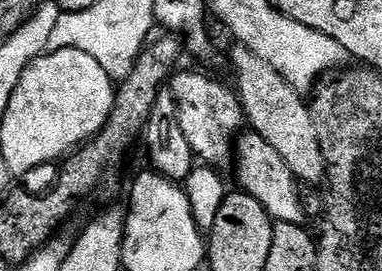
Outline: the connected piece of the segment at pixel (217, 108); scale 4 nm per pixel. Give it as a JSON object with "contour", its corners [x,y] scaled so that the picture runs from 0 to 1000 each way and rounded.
{"contour":[[[476,262],[445,288],[442,325],[463,387],[463,454],[474,454],[474,483],[484,483],[484,513],[495,513],[495,542],[505,542],[518,590],[552,616],[602,613],[610,539],[641,461],[636,399],[613,325],[531,269]]]}

